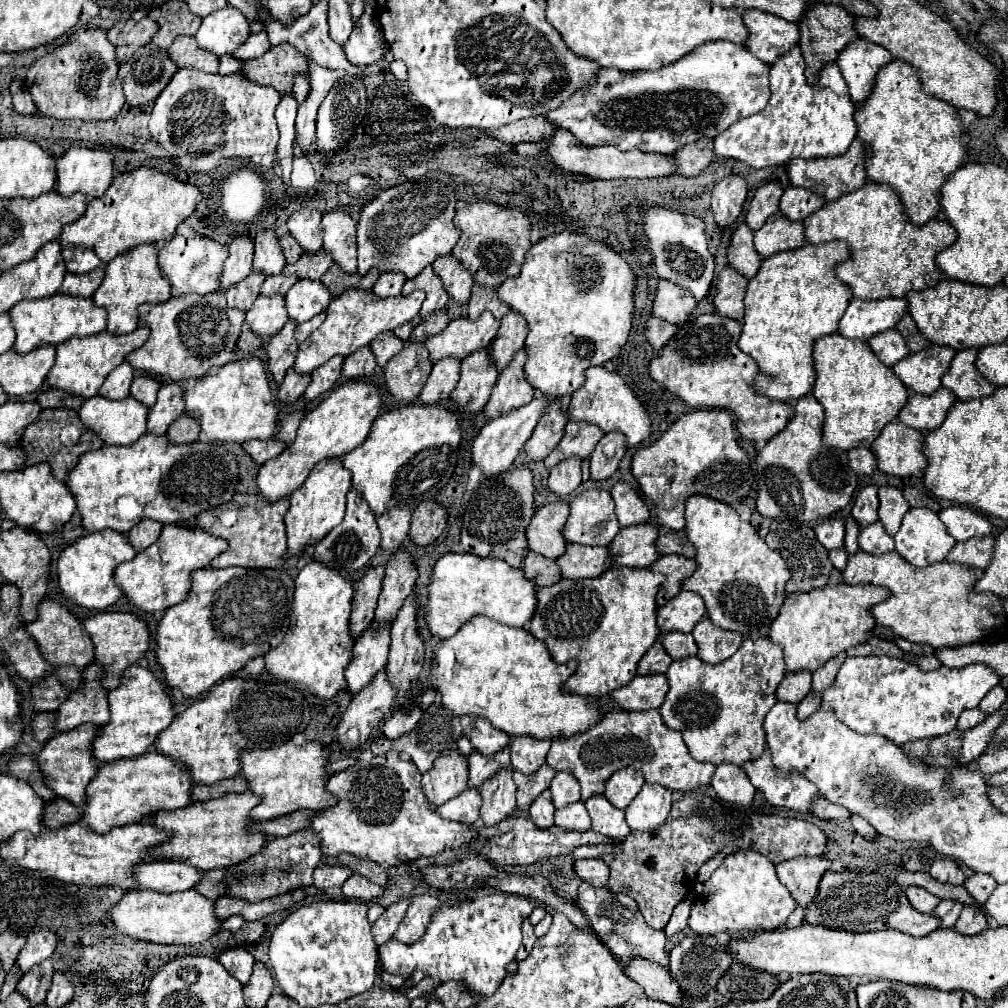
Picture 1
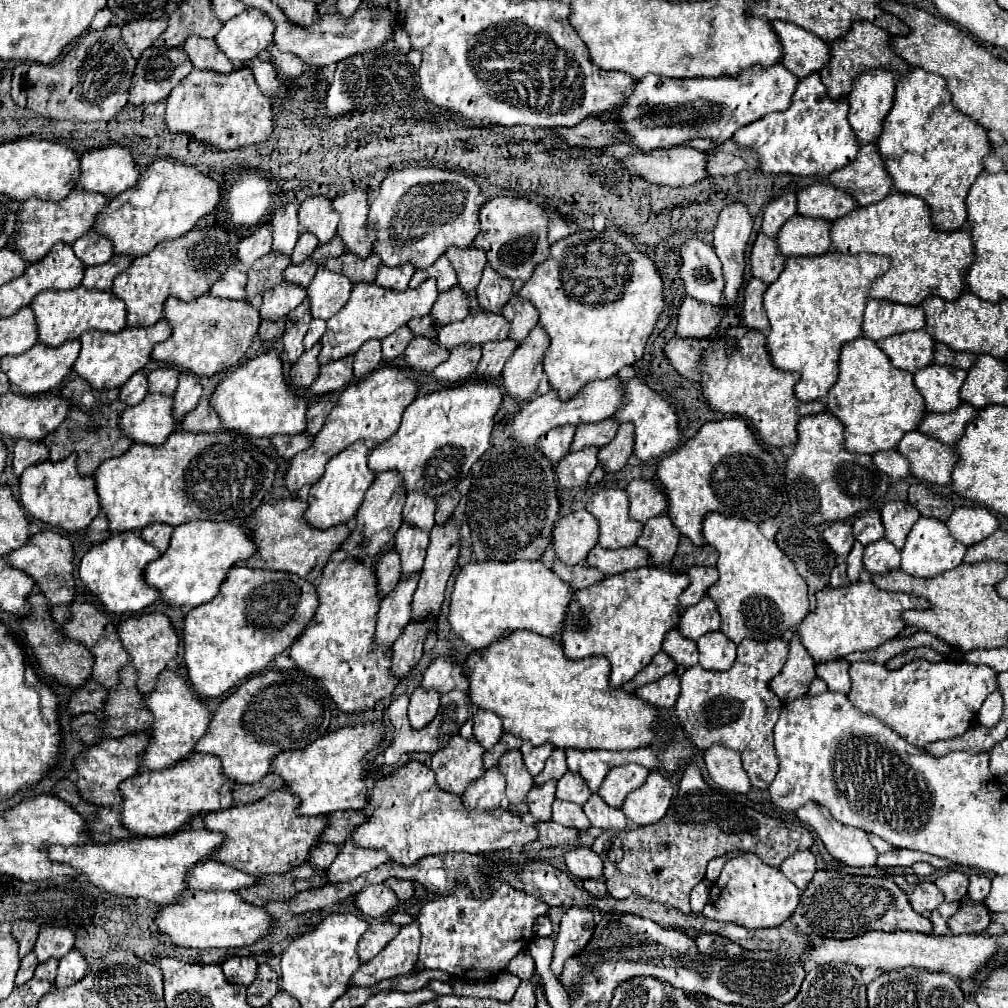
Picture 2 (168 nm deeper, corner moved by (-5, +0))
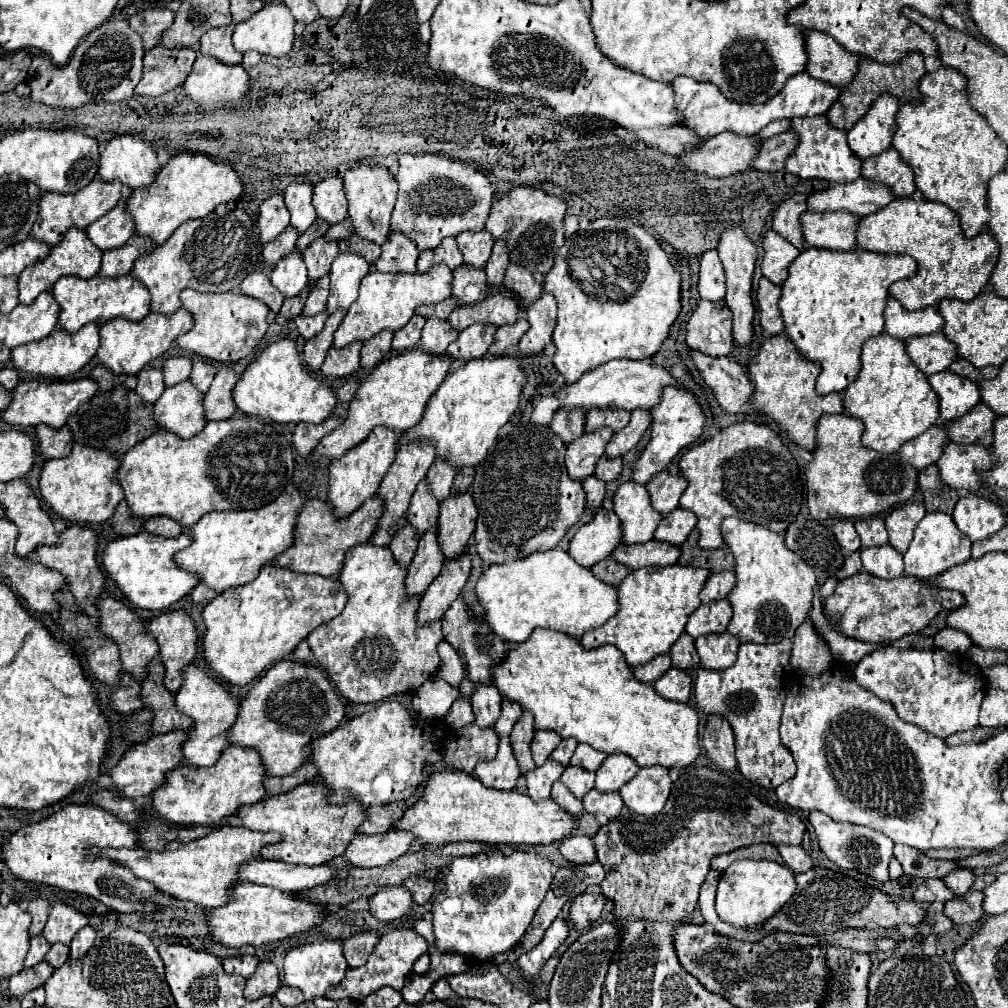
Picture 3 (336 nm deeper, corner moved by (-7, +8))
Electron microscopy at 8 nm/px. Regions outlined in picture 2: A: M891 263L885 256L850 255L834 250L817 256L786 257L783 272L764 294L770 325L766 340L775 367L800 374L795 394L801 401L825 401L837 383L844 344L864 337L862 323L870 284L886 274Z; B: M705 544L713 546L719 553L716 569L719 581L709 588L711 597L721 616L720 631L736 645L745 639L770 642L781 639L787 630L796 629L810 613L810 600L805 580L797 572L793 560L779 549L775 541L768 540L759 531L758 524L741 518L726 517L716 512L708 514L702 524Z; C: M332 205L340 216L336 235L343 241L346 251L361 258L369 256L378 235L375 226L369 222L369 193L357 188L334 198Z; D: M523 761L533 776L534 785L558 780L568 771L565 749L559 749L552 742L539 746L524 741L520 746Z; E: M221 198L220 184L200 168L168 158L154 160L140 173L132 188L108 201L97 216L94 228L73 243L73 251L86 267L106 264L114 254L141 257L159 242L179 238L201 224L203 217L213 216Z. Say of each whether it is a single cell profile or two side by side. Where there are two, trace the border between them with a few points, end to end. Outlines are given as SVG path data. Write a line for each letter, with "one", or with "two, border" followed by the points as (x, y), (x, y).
A: one
B: one
C: one
D: two, border (556, 747), (548, 756), (542, 770), (533, 777)
E: two, border (92, 230), (97, 230), (111, 242), (114, 253)

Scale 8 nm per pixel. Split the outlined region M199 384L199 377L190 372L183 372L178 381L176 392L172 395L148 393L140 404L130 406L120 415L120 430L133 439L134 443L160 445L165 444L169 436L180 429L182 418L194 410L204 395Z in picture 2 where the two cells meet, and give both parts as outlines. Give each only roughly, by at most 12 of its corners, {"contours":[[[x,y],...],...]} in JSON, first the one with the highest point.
{"contours":[[[180,375],[172,394],[174,417],[181,422],[204,395],[197,375]],[[148,393],[120,415],[134,443],[165,444],[180,429],[173,395]]]}

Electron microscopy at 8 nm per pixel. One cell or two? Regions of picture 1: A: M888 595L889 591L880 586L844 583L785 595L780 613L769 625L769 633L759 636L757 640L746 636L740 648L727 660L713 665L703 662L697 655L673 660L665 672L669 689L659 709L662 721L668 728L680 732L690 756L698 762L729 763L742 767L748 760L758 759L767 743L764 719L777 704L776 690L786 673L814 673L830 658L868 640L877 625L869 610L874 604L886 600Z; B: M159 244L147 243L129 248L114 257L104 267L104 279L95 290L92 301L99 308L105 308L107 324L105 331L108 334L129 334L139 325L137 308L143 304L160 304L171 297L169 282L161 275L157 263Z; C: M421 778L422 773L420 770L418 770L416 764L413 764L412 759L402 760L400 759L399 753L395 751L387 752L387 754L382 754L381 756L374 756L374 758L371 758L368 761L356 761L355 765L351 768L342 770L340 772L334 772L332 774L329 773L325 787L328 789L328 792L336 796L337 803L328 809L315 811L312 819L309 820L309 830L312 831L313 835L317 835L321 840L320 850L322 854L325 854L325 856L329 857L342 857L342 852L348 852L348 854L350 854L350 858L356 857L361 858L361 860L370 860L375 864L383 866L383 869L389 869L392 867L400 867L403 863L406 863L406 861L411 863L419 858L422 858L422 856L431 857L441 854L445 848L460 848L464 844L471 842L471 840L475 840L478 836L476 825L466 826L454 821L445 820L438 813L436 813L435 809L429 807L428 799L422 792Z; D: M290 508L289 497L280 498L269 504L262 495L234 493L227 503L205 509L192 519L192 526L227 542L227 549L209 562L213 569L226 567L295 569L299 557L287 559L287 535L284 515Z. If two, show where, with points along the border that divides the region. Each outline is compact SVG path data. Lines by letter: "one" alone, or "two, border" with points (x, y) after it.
A: two, border (766, 635), (781, 647), (784, 669), (787, 672)
B: one
C: one
D: one

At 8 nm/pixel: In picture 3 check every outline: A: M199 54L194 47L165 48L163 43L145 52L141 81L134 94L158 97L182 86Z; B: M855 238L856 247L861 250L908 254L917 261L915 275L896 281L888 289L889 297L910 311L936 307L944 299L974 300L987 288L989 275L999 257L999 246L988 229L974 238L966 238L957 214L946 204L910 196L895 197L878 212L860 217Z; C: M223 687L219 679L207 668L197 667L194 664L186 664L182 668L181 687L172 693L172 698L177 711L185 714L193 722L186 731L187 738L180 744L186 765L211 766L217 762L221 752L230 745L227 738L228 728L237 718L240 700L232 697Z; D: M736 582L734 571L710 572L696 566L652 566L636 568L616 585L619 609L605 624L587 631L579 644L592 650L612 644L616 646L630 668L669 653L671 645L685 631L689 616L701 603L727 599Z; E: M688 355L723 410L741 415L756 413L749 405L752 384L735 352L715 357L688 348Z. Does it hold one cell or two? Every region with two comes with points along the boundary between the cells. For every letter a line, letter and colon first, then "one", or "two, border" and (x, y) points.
A: one
B: one
C: one
D: two, border (710, 572), (698, 594), (701, 602)
E: one

